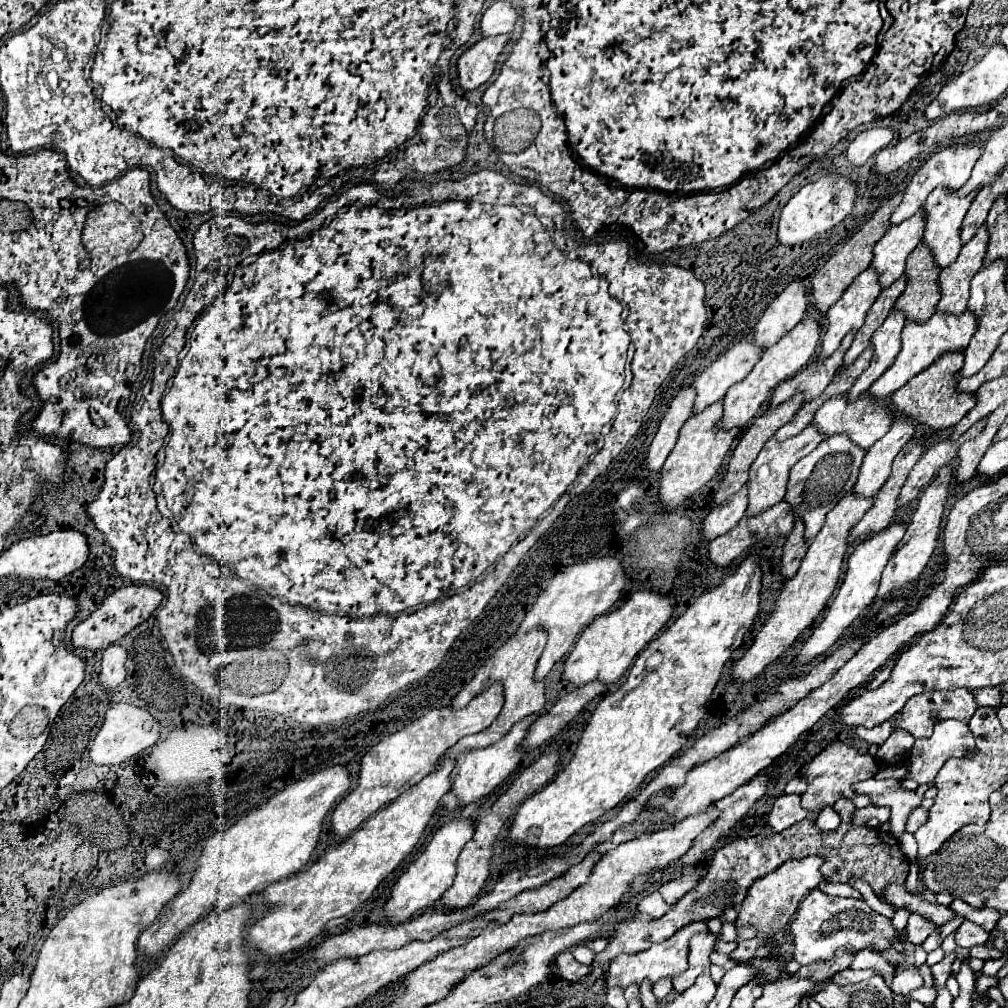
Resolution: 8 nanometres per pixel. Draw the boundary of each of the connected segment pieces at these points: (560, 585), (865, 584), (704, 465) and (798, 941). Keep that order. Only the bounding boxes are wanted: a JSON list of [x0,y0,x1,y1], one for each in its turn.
[[517,556,625,680],[795,522,907,664],[659,400,741,506],[791,888,895,964]]

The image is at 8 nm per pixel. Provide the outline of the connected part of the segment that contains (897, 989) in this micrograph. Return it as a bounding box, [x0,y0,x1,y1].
[891,968,923,996]

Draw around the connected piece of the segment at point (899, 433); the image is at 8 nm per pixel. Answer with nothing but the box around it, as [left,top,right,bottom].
[853,420,915,498]

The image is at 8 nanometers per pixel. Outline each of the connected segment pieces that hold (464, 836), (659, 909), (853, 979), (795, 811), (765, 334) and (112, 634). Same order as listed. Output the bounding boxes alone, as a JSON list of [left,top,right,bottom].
[[385,818,475,924],[637,890,669,918],[825,970,879,986],[767,794,823,832],[755,280,809,348],[71,586,163,650]]

